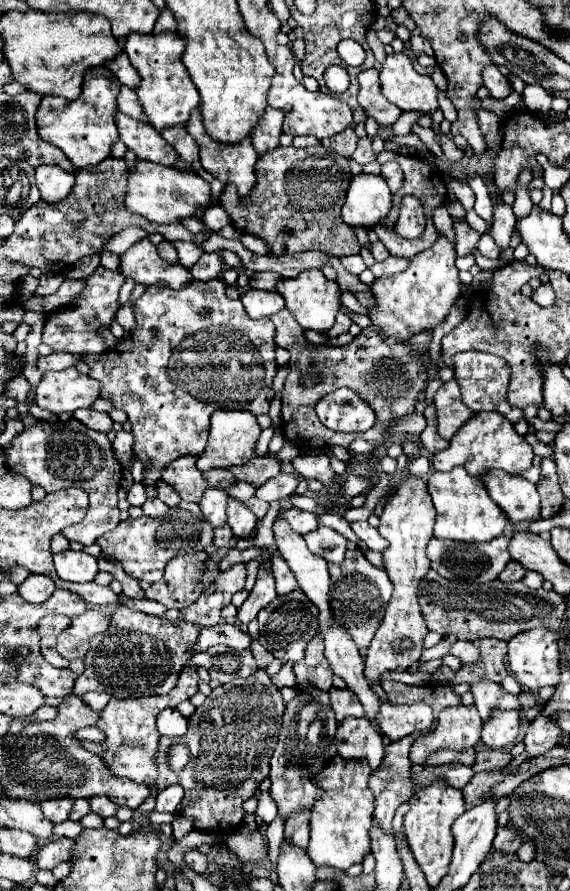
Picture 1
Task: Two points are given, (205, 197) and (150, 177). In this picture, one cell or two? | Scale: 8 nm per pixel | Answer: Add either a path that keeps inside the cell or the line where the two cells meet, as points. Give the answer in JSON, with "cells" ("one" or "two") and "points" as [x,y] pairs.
{"cells":"one","points":[[179,181]]}

